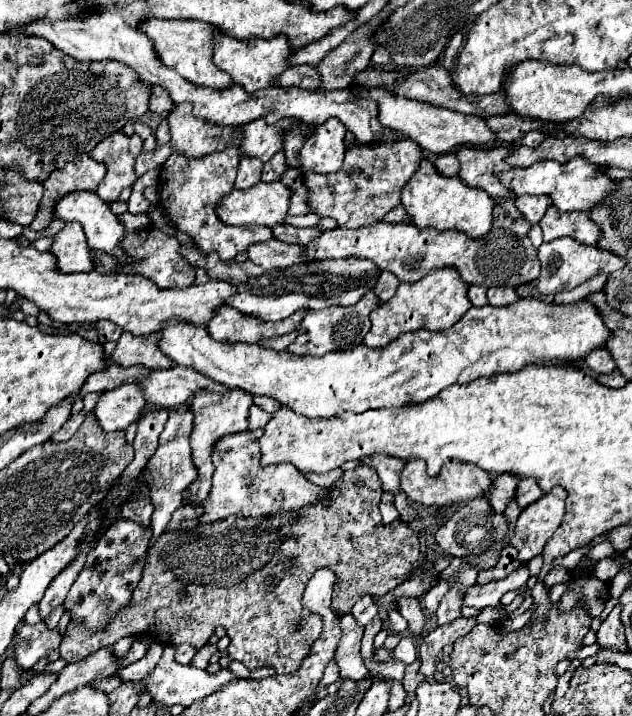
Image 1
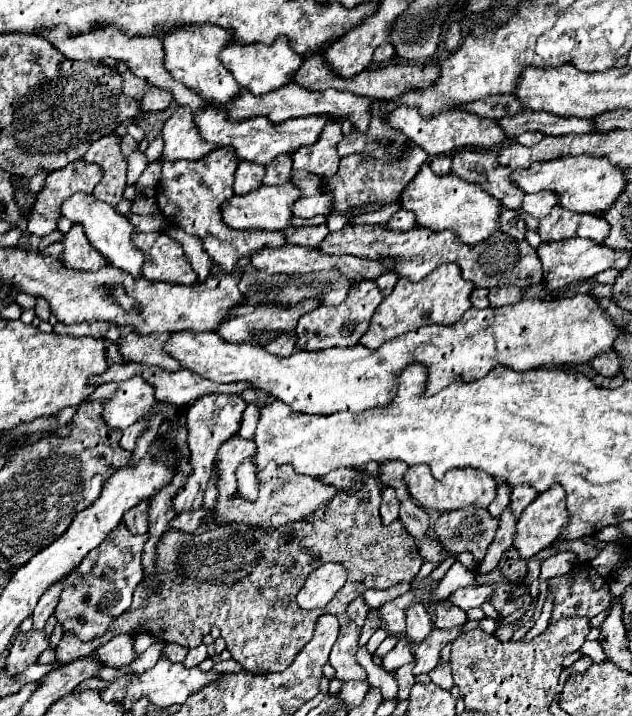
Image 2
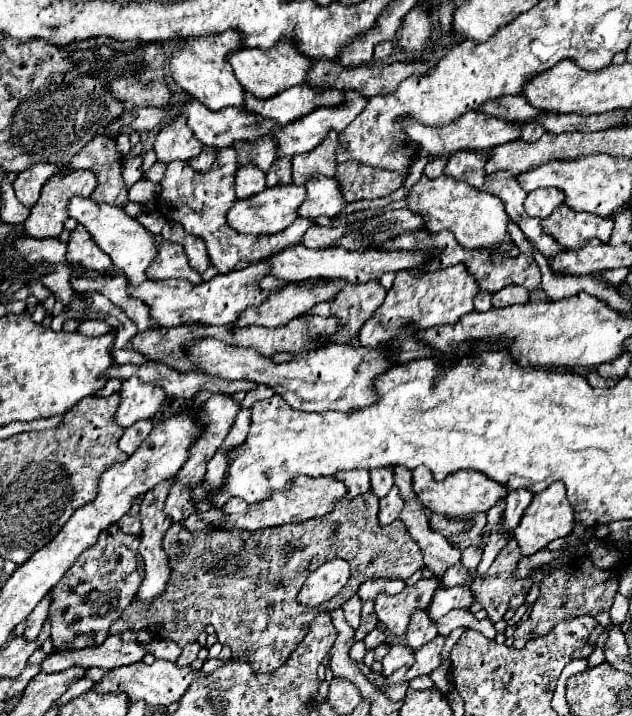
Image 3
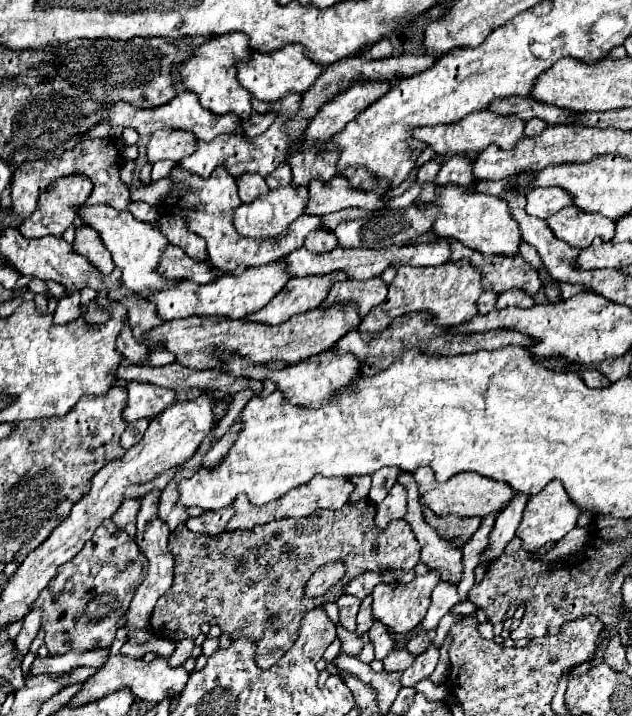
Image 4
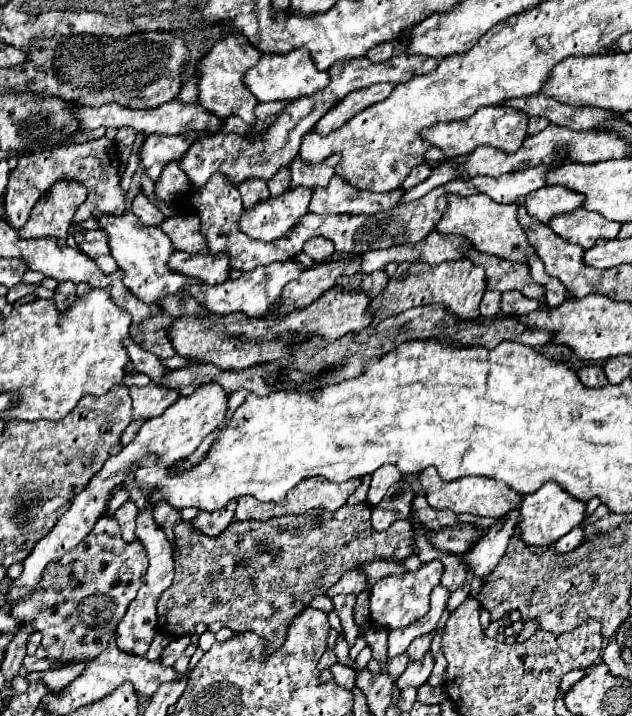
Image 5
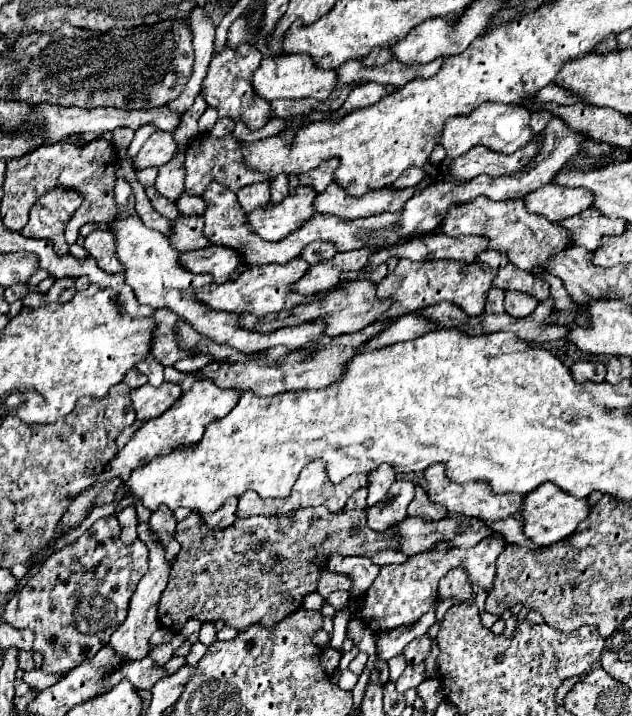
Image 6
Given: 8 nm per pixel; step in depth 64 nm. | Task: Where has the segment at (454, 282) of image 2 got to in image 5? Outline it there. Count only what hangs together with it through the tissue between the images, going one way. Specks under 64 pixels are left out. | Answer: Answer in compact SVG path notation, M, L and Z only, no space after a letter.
M468 258L448 262L448 264L408 264L408 262L404 262L404 264L398 264L398 270L388 280L384 292L380 292L380 296L376 296L376 300L372 300L372 314L374 314L372 324L376 326L378 322L382 322L388 316L396 316L404 310L432 304L432 302L444 302L462 320L472 320L472 318L480 316L478 306L480 306L484 292L486 292L484 268L476 266Z

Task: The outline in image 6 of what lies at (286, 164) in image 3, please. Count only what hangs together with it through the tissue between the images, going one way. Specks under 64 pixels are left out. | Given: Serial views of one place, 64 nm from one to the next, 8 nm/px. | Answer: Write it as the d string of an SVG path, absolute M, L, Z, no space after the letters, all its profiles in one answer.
M276 176L276 180L270 182L270 202L272 204L278 204L282 202L286 196L288 196L288 178L286 176Z

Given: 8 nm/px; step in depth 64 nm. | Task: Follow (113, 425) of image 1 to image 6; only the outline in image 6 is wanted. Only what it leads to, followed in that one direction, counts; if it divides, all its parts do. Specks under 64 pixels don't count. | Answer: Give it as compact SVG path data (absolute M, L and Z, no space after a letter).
M162 382L162 386L158 388L144 384L132 390L132 404L136 410L136 418L142 422L152 420L162 412L166 412L180 396L182 396L182 388L178 384Z

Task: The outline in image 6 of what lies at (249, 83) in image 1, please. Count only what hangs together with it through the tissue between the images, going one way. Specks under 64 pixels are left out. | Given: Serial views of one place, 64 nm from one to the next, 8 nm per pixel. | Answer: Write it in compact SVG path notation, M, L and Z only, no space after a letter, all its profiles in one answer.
M282 54L272 60L272 56L266 56L260 64L260 68L254 72L252 86L256 88L256 94L266 100L276 98L316 98L320 96L320 102L324 102L332 90L336 88L336 70L322 70L314 64L314 60L308 54Z

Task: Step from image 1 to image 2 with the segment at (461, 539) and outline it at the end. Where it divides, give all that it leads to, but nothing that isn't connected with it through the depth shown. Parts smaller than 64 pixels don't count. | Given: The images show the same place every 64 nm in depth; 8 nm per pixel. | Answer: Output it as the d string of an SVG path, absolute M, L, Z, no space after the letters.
M484 508L448 512L442 514L434 524L434 532L446 550L456 554L468 550L474 554L476 562L482 562L496 528L498 518L492 518L490 512Z

